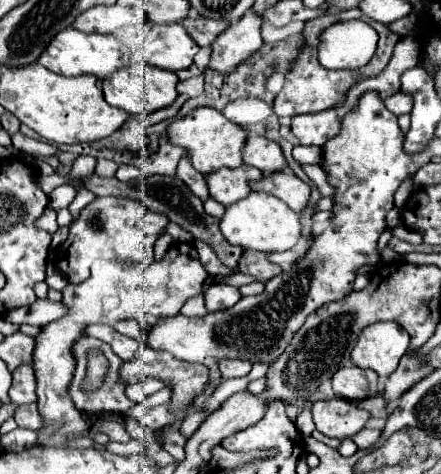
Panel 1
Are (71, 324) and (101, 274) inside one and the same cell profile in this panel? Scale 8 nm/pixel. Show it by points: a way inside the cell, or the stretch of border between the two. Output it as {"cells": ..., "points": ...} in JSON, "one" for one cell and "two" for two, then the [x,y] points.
{"cells":"one","points":[[93,303]]}

